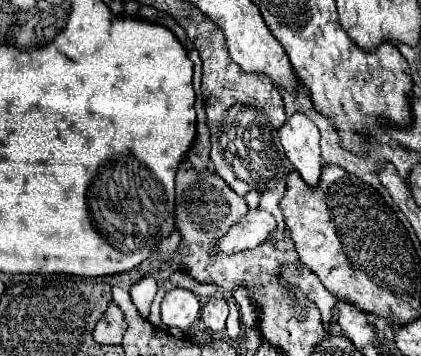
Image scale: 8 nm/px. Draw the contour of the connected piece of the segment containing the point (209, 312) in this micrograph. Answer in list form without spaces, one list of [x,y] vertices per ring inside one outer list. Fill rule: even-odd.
[[[223,297],[211,299],[209,303],[205,303],[205,307],[201,309],[201,319],[205,323],[205,327],[209,331],[223,331],[225,329],[225,319],[229,313],[229,305]]]

